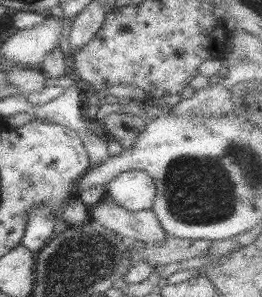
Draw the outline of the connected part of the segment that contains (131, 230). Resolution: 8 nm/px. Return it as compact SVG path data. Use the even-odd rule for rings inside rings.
M107 196L89 207L89 218L93 222L101 223L106 230L117 234L123 240L161 245L167 238L150 209L127 211L114 204Z

